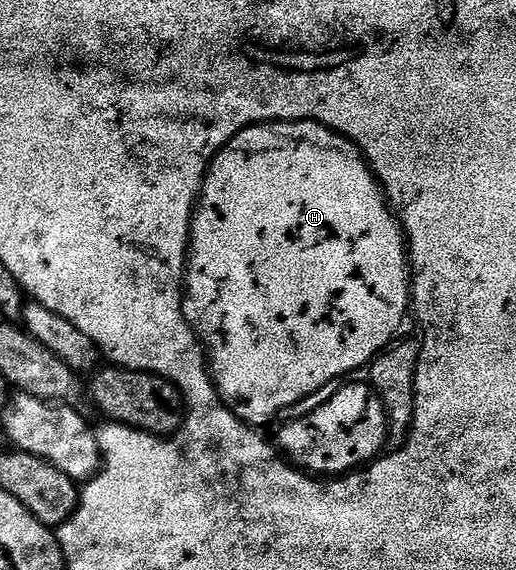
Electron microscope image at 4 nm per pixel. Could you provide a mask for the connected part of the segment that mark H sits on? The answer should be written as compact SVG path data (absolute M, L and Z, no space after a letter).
M275 127L243 128L212 159L200 185L198 207L190 229L190 255L186 261L186 304L194 317L195 331L206 349L212 383L221 401L231 408L236 417L253 426L260 426L263 420L278 415L283 408L298 403L303 396L326 387L331 380L362 367L364 363L365 367L381 349L392 343L392 324L398 323L400 315L410 308L410 257L406 251L406 237L376 177L372 175L372 169L359 155L347 156L336 148L323 148L308 140L295 140L272 128Z

